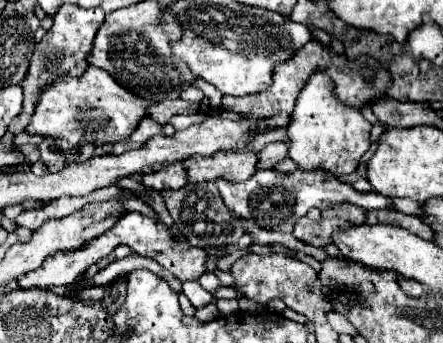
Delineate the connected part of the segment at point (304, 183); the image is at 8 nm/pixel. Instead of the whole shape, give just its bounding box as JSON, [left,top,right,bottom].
[216,170,394,232]

